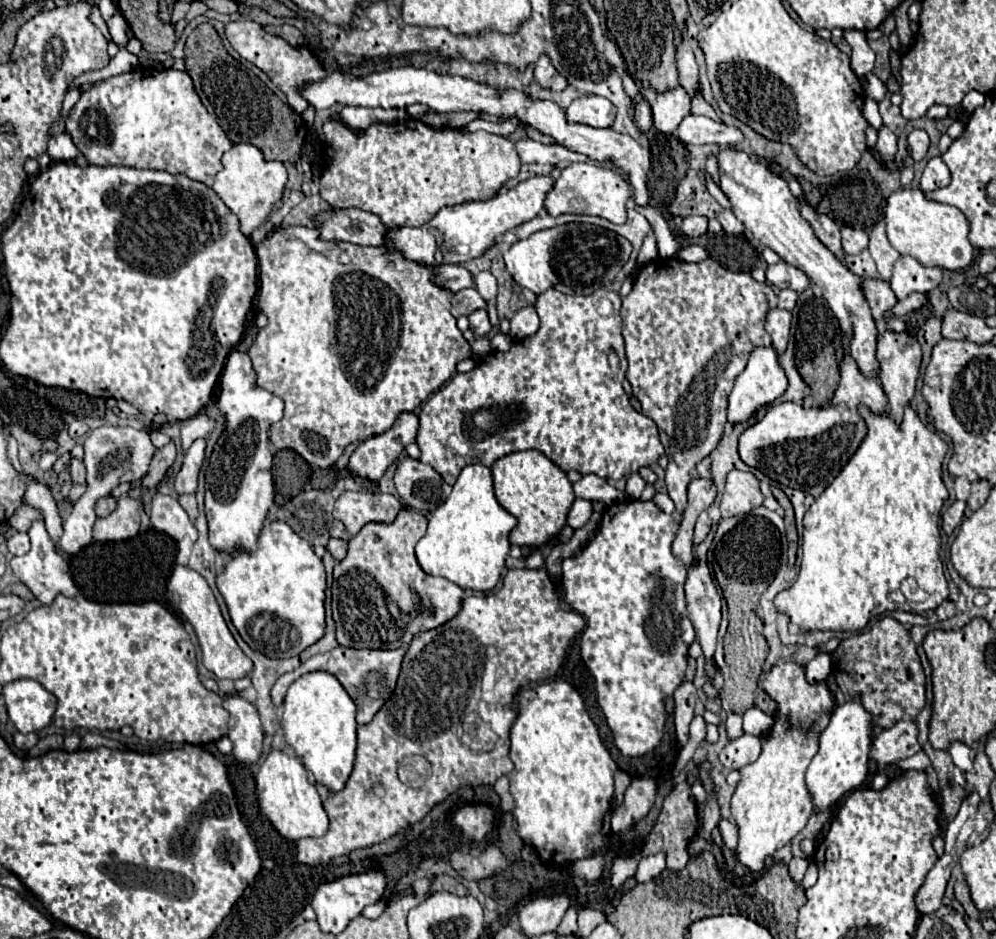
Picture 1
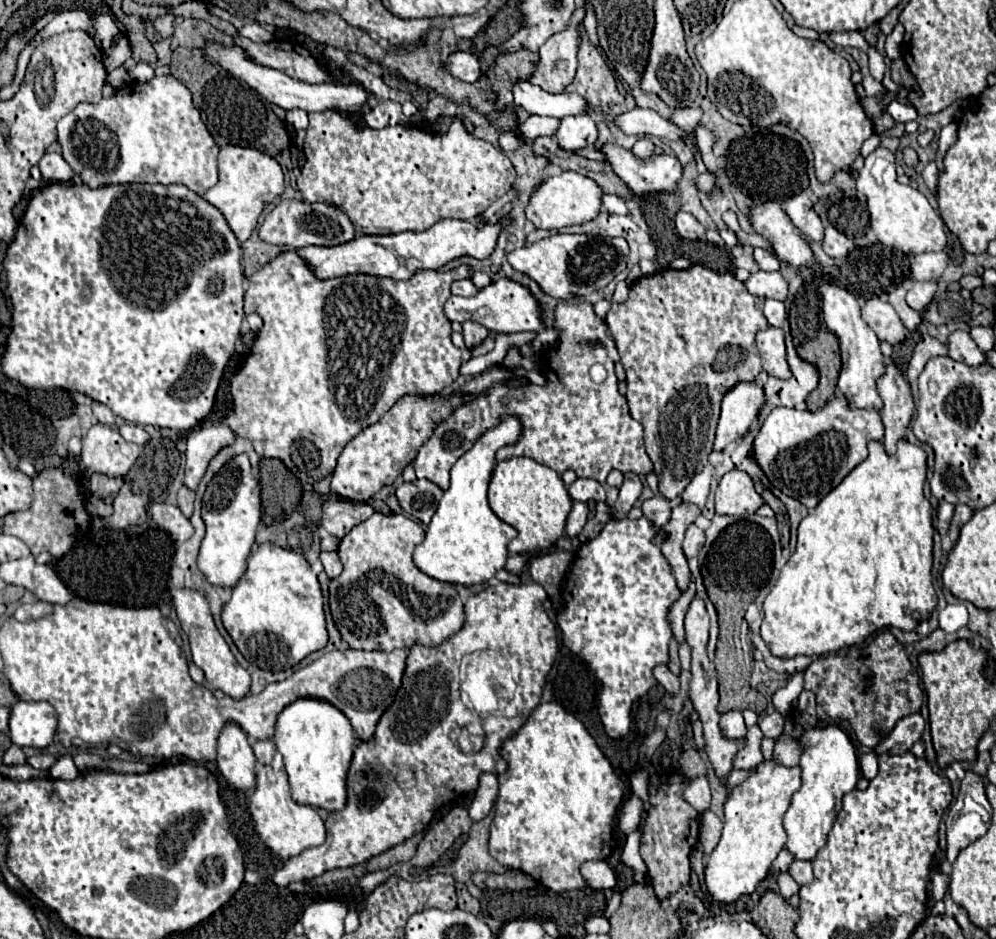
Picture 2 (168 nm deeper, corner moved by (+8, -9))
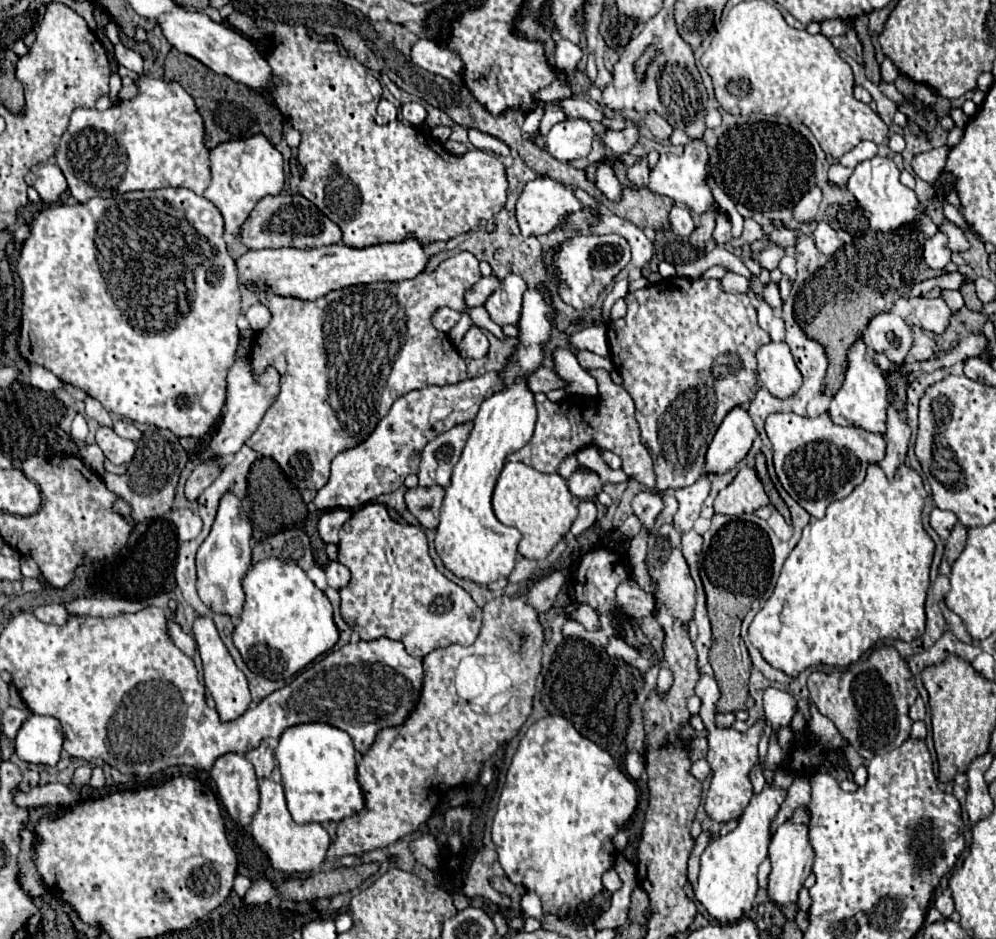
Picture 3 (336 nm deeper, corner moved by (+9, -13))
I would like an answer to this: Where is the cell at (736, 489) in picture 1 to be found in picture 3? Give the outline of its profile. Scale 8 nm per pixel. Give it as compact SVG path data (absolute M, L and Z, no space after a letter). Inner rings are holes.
M742 468L732 484L722 490L714 500L716 514L742 516L766 506L770 500L764 492L764 486L754 468Z

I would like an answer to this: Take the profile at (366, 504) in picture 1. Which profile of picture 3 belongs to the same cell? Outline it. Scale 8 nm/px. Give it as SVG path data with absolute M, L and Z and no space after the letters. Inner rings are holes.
M336 508L336 510L324 512L324 516L322 516L320 522L318 522L320 538L322 538L326 544L328 544L328 542L338 544L338 532L340 532L342 524L344 524L348 518L350 518L350 512L348 512L348 510Z

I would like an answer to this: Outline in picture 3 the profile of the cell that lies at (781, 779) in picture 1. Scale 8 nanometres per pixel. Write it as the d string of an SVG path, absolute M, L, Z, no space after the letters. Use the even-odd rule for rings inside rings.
M776 770L774 786L764 786L764 790L752 796L748 808L742 812L738 828L712 840L700 856L700 872L696 884L696 898L708 910L708 914L718 922L738 922L746 912L752 910L758 892L758 866L768 856L770 844L770 820L780 810L786 798L786 790L792 784L792 774L786 770Z

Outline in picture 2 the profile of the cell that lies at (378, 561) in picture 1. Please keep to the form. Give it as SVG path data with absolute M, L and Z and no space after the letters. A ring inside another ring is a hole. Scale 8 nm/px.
M379 514L355 526L339 544L337 552L343 562L343 572L329 582L329 608L343 642L353 650L379 650L391 652L395 648L409 648L411 644L439 646L455 634L463 622L463 602L455 588L423 574L411 560L417 544L425 538L425 530L403 514Z

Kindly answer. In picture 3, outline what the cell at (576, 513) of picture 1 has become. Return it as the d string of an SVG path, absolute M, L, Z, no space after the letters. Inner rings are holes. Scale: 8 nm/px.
M582 500L582 502L578 504L578 508L580 508L580 514L578 514L578 518L574 520L572 530L570 530L574 536L578 536L578 534L582 534L586 528L590 528L590 526L596 522L596 514L598 514L596 504L594 504L592 500Z

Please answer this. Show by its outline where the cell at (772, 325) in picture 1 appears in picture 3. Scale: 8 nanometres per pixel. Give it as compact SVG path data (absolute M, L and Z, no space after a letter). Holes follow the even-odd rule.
M768 342L756 354L760 384L776 398L790 398L802 384L802 374L794 364L786 342Z

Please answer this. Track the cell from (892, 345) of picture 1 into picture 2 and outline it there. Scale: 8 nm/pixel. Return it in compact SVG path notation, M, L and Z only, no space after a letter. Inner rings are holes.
M889 362L885 366L883 376L877 382L877 392L883 400L883 408L881 408L881 418L885 426L883 446L887 454L895 454L895 444L897 440L905 438L905 430L913 414L911 386L903 378L901 370L893 362Z

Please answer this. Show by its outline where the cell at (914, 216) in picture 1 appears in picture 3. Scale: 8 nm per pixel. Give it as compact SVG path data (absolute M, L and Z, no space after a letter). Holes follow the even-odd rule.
M874 156L874 158L858 164L854 168L854 174L848 180L848 190L858 200L860 208L864 210L864 216L868 218L868 222L870 222L870 226L874 230L890 232L890 230L900 228L902 224L920 220L920 226L922 226L922 230L924 230L926 236L932 236L932 234L938 232L938 226L920 208L920 202L918 202L914 190L906 188L900 182L900 170L896 168L896 164L890 158Z

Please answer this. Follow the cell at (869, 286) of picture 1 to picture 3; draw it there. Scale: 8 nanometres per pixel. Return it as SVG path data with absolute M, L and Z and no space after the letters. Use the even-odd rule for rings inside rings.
M884 312L872 318L864 338L876 352L886 354L886 358L896 366L906 360L914 344L912 328L892 312Z

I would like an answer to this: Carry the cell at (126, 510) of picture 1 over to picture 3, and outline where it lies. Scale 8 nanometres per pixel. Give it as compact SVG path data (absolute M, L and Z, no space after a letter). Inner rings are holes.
M148 428L142 434L142 438L138 440L138 448L136 448L136 454L128 466L128 472L122 476L106 472L102 476L102 480L108 486L108 490L112 490L114 494L118 494L126 502L130 502L134 522L142 522L146 518L164 516L172 508L176 484L178 484L180 472L186 466L186 462L188 462L188 454L180 446L176 434L172 434L170 430Z

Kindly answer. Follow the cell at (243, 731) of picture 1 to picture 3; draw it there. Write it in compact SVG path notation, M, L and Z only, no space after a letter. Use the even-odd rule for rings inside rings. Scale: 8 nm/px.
M224 754L216 760L216 764L210 770L212 780L216 782L216 790L220 796L220 802L224 804L228 816L240 824L240 826L248 826L258 810L258 782L254 776L254 768L252 764L240 756L240 754Z

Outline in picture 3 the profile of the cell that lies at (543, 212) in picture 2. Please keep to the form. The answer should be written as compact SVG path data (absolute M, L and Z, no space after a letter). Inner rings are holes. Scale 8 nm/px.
M540 176L524 186L524 190L516 202L516 220L518 220L522 236L540 236L540 234L550 234L554 228L558 228L562 224L564 214L578 212L580 208L582 208L582 204L570 188L566 188L564 184L560 184L548 176Z

